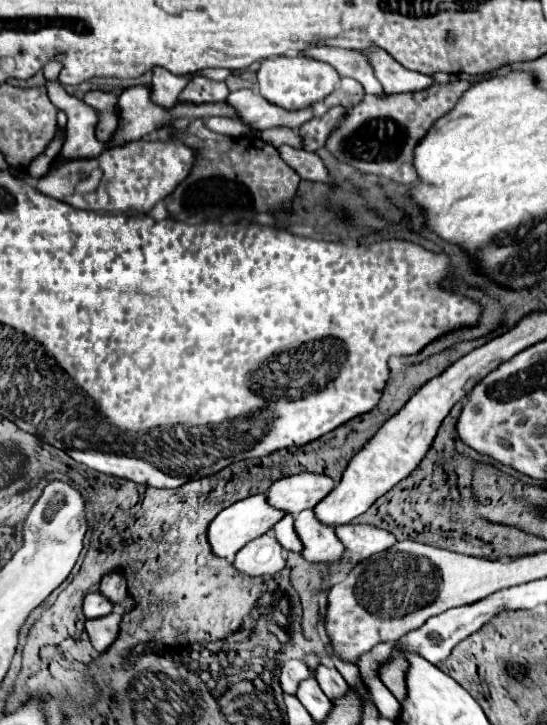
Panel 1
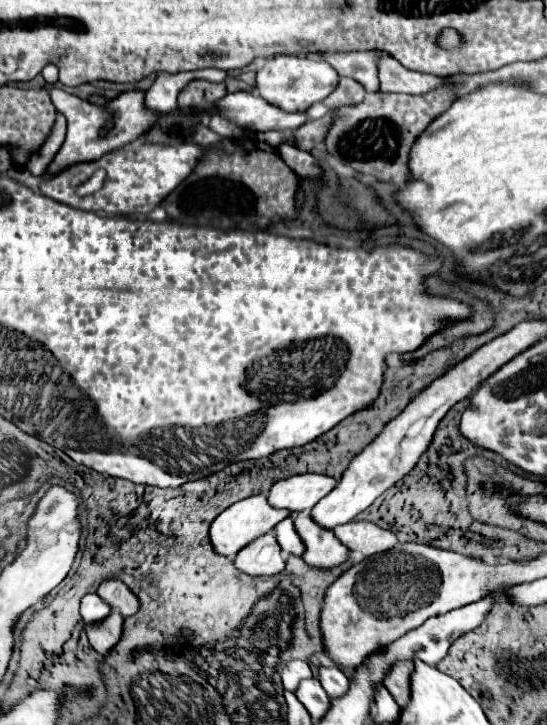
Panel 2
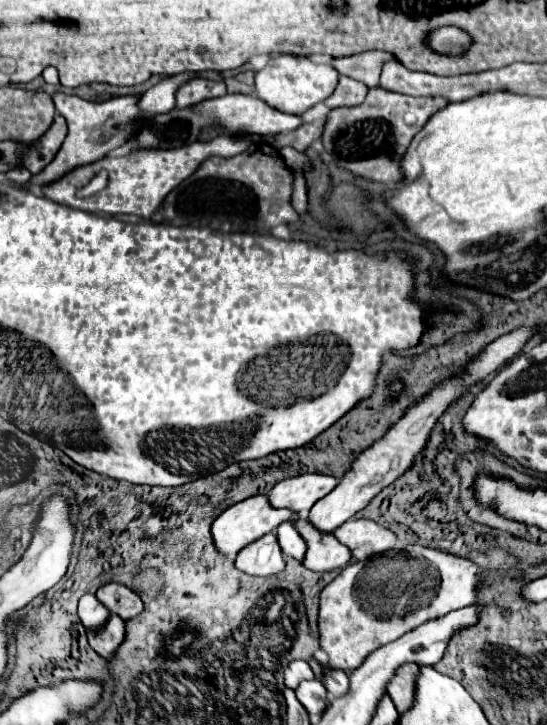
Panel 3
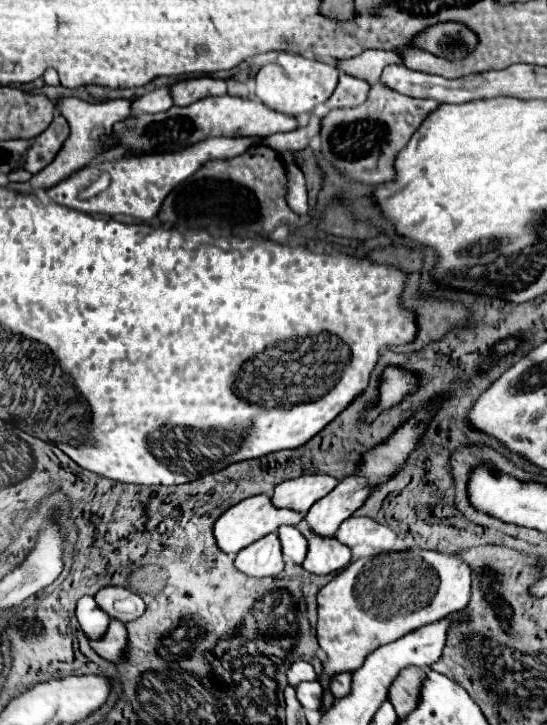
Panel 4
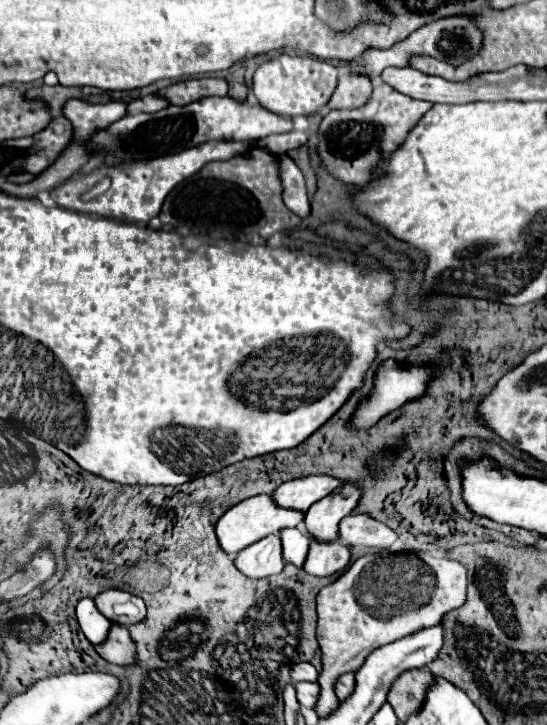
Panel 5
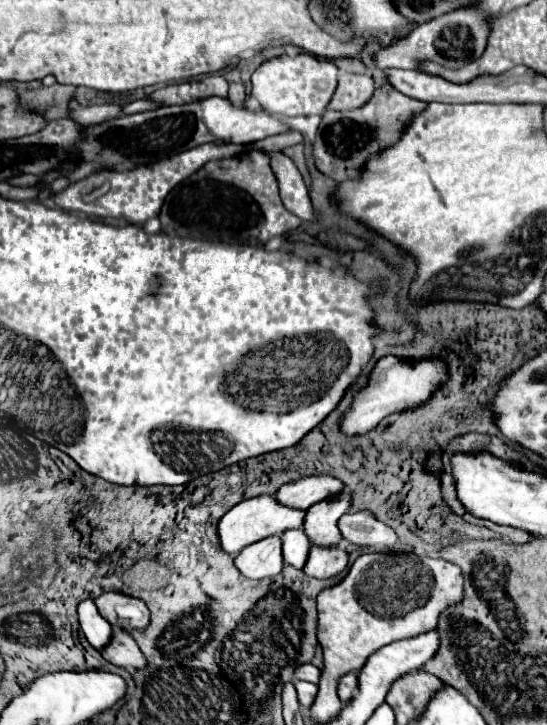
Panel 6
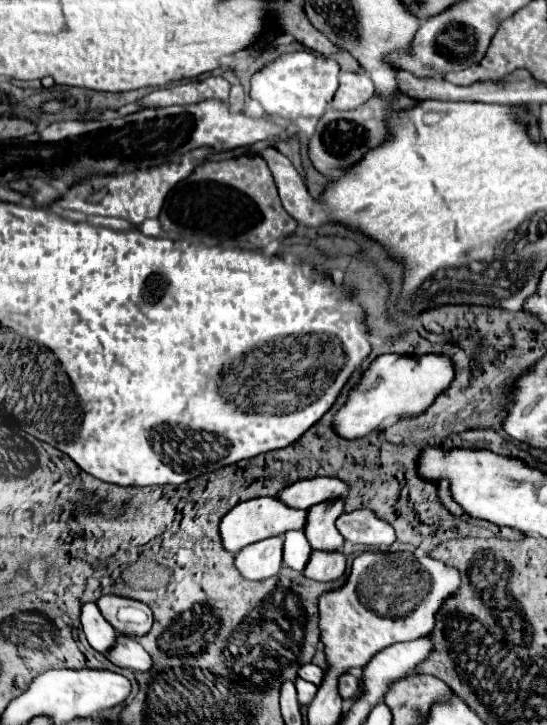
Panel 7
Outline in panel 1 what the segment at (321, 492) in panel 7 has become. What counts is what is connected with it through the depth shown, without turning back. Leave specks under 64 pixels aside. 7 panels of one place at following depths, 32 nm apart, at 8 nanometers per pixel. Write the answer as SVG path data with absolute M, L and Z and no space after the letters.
M302 472L276 480L268 490L268 504L288 514L314 508L334 488L334 480L326 474Z

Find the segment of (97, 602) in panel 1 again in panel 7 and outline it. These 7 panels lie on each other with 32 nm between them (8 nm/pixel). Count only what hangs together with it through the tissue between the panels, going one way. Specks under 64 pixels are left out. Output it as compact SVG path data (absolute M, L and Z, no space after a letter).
M86 602L80 608L80 622L82 622L82 630L86 634L86 640L90 642L90 646L98 652L108 652L108 648L112 648L114 640L116 640L116 630L104 620L104 616L100 616L100 610L96 608L94 602Z

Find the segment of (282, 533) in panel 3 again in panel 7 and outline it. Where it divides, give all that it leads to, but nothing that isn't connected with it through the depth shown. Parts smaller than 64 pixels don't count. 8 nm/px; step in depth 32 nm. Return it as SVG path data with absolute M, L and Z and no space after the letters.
M290 530L284 534L284 564L302 572L308 564L312 548L302 530Z

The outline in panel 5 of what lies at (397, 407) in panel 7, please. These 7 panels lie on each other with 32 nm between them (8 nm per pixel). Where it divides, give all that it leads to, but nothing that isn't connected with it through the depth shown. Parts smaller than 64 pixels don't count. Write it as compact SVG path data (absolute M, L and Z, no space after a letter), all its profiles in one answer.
M386 360L376 374L372 396L360 404L350 420L350 426L374 426L384 412L392 412L392 408L400 408L404 400L418 396L424 388L424 380L428 380L428 372L420 372L420 368L404 368L394 360Z

